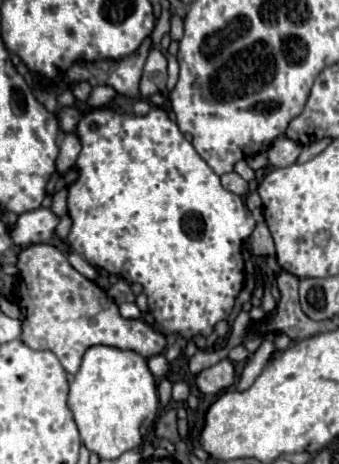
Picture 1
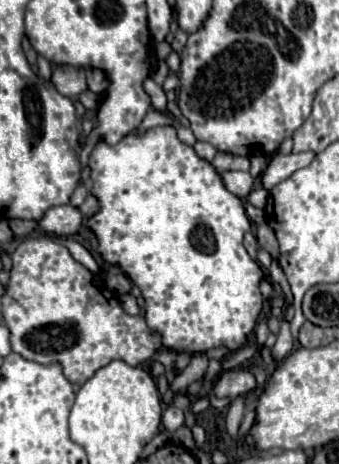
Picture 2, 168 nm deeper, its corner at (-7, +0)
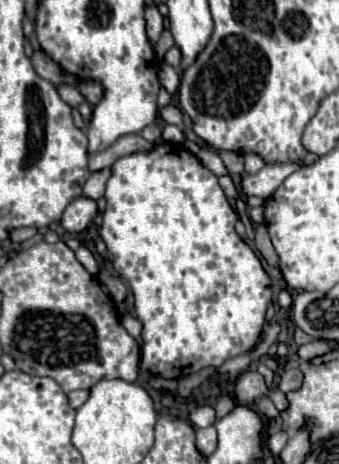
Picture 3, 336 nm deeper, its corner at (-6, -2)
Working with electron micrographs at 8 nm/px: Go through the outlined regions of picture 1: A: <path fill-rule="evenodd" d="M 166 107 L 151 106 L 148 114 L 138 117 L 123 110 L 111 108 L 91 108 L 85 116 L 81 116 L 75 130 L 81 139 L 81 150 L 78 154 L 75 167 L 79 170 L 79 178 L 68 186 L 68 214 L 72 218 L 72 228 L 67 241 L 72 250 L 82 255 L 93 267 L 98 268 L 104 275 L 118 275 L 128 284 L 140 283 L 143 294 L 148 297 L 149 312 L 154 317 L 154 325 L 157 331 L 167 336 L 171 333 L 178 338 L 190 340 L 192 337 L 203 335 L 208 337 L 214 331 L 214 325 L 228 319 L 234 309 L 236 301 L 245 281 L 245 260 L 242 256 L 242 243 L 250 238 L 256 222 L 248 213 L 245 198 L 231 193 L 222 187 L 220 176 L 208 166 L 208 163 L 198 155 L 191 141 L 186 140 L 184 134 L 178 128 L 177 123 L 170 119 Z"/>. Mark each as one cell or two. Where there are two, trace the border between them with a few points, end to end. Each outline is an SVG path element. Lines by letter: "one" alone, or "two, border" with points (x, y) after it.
A: one

